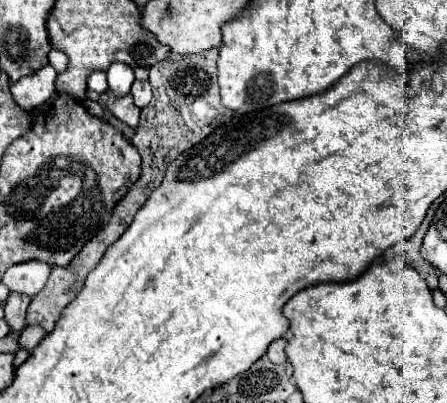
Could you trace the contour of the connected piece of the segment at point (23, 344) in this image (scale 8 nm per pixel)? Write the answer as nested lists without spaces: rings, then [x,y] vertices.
[[[26,327],[26,329],[20,333],[20,337],[18,337],[18,347],[32,351],[32,349],[40,343],[40,339],[42,339],[44,335],[46,335],[46,333],[44,333],[40,327]]]

